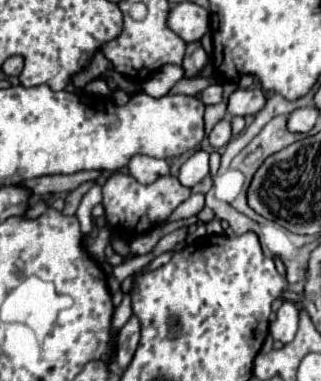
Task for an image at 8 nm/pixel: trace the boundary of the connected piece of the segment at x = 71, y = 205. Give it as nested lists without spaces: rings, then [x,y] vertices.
[[[83,183],[83,185],[79,185],[75,191],[71,191],[71,193],[65,197],[65,209],[63,209],[63,213],[65,213],[65,215],[75,215],[81,197],[83,197],[89,189],[91,189],[91,183]]]

